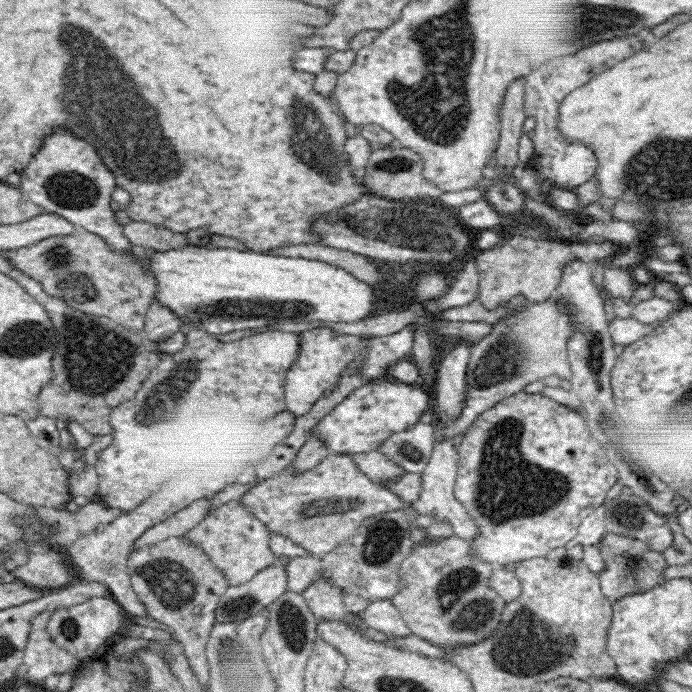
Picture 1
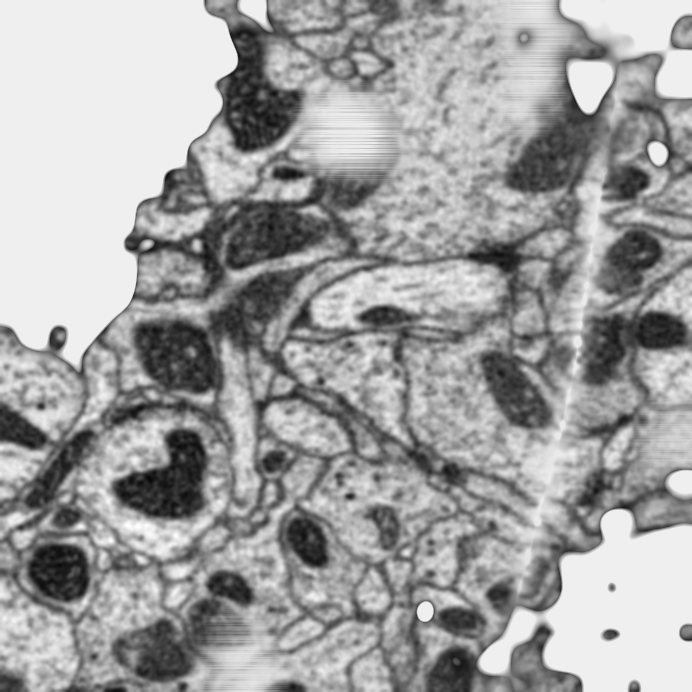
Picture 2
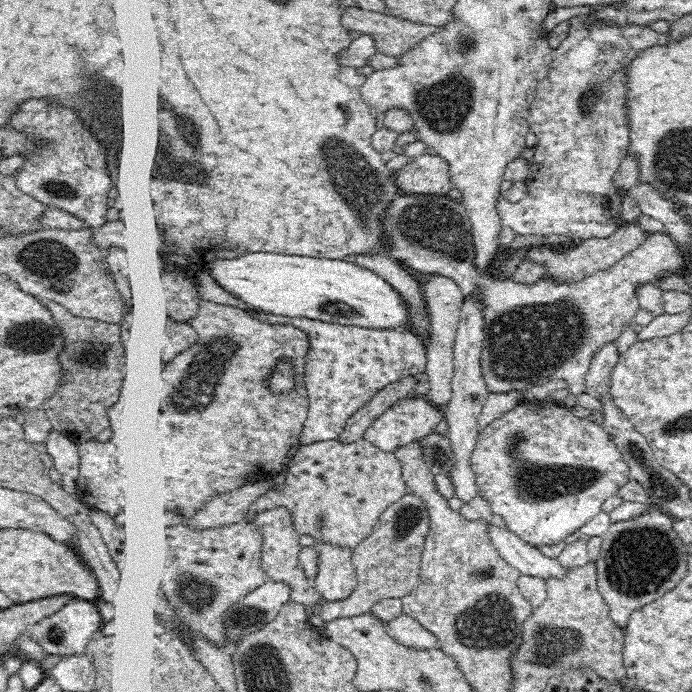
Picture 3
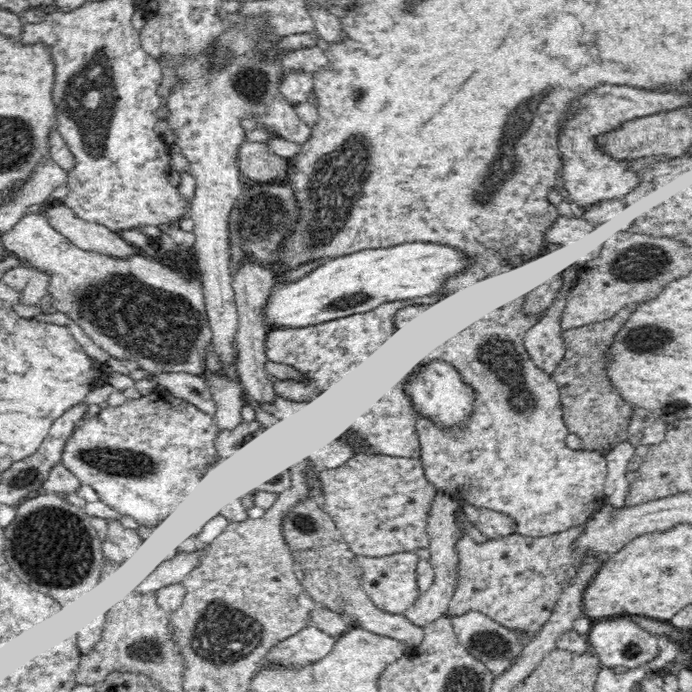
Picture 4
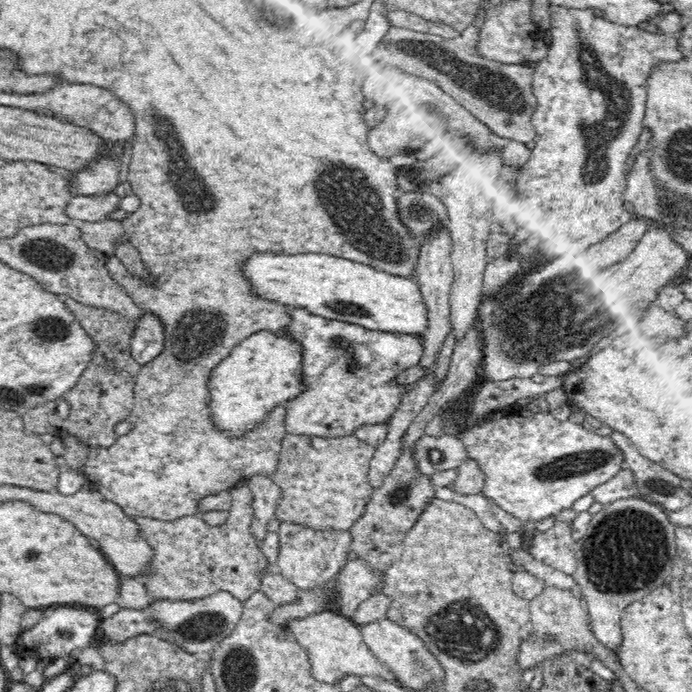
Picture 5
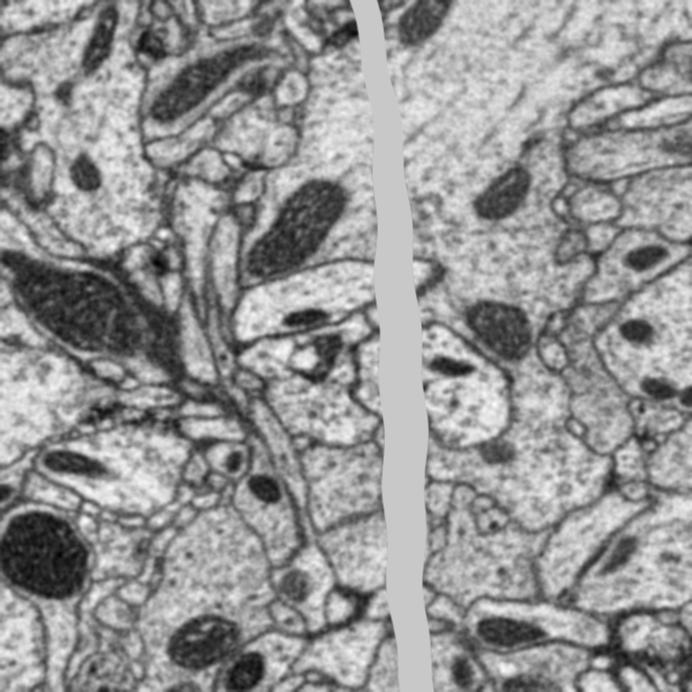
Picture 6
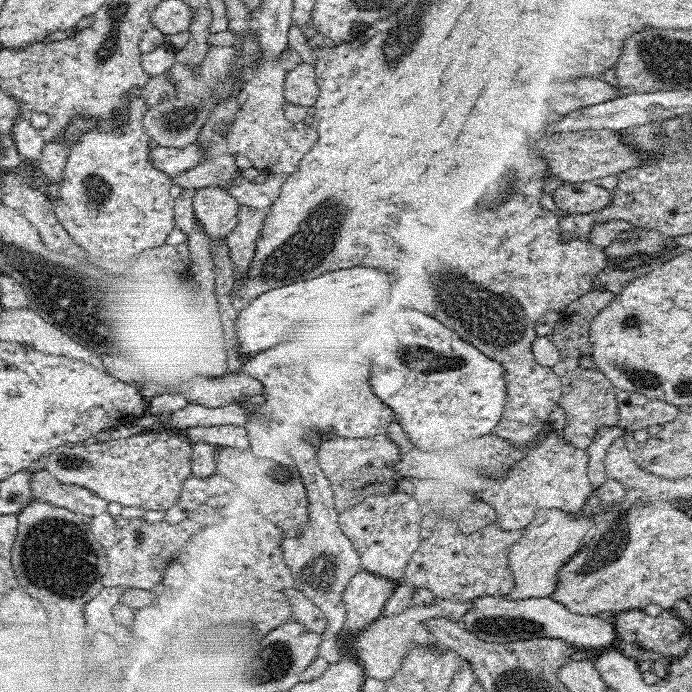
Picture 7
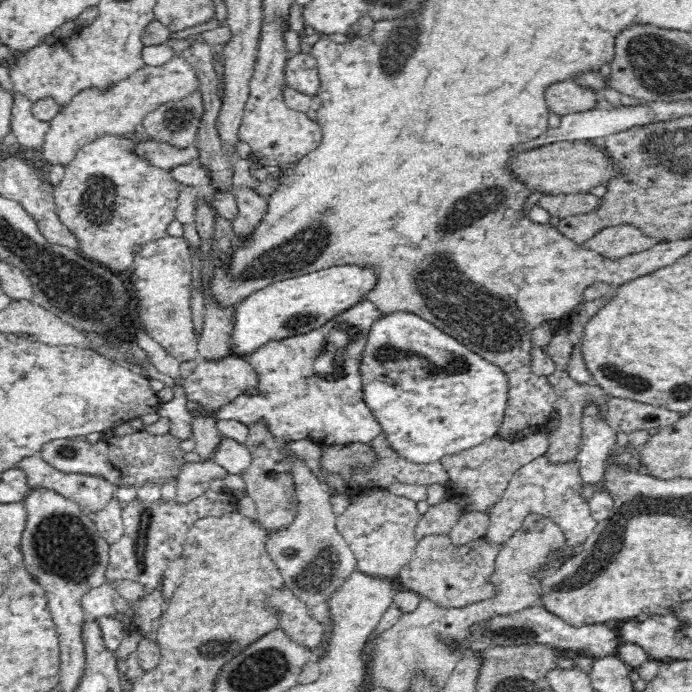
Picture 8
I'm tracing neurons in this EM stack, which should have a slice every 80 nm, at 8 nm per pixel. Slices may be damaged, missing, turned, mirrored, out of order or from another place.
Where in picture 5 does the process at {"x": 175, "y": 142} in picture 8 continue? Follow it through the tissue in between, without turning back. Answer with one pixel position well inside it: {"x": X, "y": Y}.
{"x": 501, "y": 97}

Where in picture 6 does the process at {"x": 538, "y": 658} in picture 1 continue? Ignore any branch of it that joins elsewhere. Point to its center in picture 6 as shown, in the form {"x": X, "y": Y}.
{"x": 113, "y": 612}

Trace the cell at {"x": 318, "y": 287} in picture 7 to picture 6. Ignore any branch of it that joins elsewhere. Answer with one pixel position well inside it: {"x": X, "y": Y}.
{"x": 321, "y": 296}

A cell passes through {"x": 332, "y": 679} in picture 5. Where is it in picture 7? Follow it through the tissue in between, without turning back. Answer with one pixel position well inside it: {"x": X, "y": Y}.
{"x": 382, "y": 648}

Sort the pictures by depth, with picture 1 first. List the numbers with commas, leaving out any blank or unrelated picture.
1, 2, 3, 4, 5, 6, 7, 8

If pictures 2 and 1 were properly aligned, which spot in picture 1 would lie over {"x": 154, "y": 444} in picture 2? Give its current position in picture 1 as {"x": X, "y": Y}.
{"x": 536, "y": 437}

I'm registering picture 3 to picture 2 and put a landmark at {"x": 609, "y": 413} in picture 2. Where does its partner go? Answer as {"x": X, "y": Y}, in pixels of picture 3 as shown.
{"x": 71, "y": 420}

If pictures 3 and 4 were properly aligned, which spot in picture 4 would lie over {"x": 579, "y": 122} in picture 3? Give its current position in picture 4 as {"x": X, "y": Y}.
{"x": 116, "y": 111}

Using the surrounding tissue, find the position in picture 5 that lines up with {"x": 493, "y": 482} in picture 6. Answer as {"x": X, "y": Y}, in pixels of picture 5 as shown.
{"x": 214, "y": 480}

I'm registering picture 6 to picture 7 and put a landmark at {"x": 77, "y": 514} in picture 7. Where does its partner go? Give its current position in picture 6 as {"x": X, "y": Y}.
{"x": 61, "y": 509}

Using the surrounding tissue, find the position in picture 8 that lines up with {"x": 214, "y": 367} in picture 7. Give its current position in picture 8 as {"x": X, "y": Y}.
{"x": 219, "y": 360}

